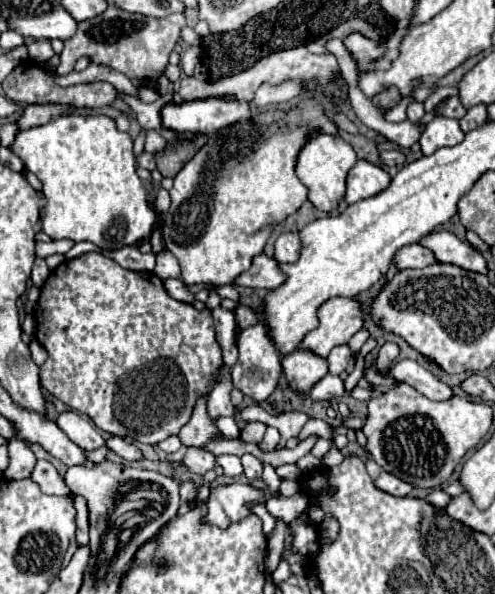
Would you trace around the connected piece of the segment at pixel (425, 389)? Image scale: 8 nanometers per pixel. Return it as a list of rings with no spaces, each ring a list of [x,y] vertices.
[[[409,359],[393,363],[383,373],[383,377],[393,377],[397,383],[407,383],[433,401],[443,401],[453,395],[453,391],[445,383],[441,383],[433,373],[429,373],[419,363],[409,361]]]

